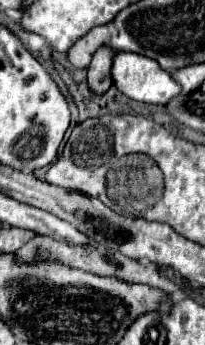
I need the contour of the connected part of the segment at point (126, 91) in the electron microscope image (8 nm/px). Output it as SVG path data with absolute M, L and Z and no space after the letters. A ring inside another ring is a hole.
M134 52L116 54L112 78L124 96L148 104L170 102L170 98L176 98L178 90L182 90L182 86L158 66L158 62Z

